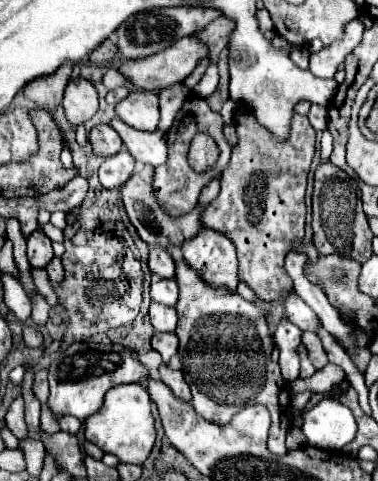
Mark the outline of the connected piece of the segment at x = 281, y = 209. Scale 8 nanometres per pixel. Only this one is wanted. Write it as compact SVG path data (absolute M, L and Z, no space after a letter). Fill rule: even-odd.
M244 108L236 112L236 130L238 144L232 148L230 166L220 178L222 190L200 214L200 224L230 238L238 254L238 282L250 286L260 300L272 302L292 290L292 280L284 270L284 256L290 252L292 240L304 236L304 194L316 130L306 116L294 114L290 138L278 142Z

